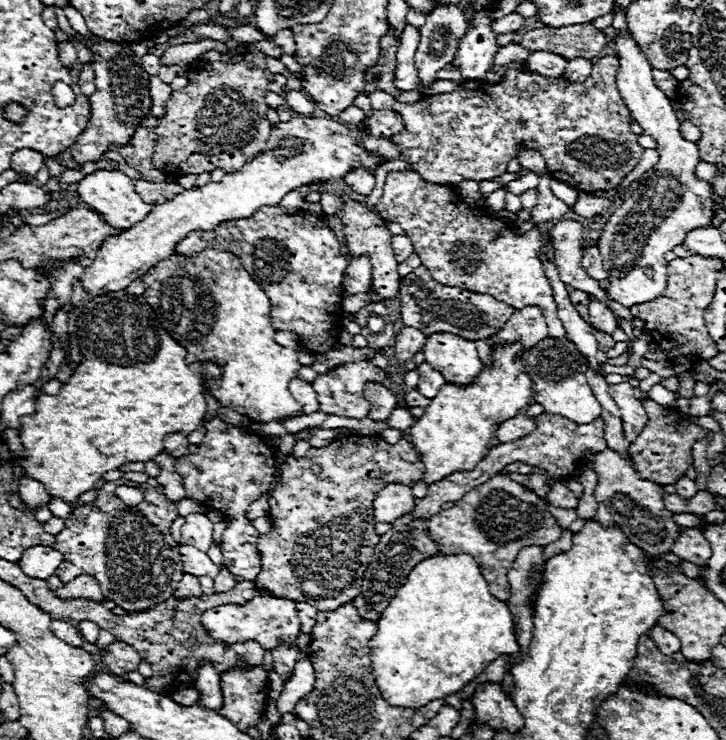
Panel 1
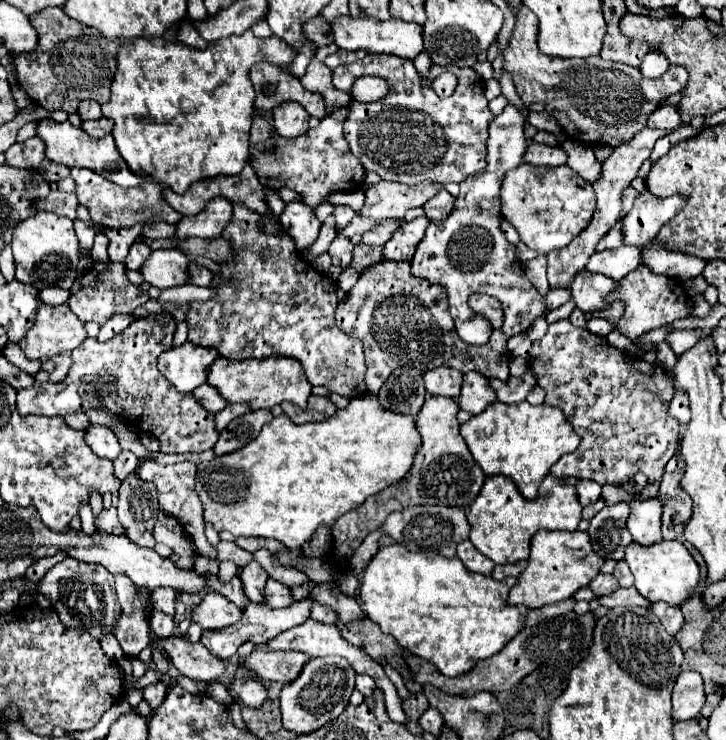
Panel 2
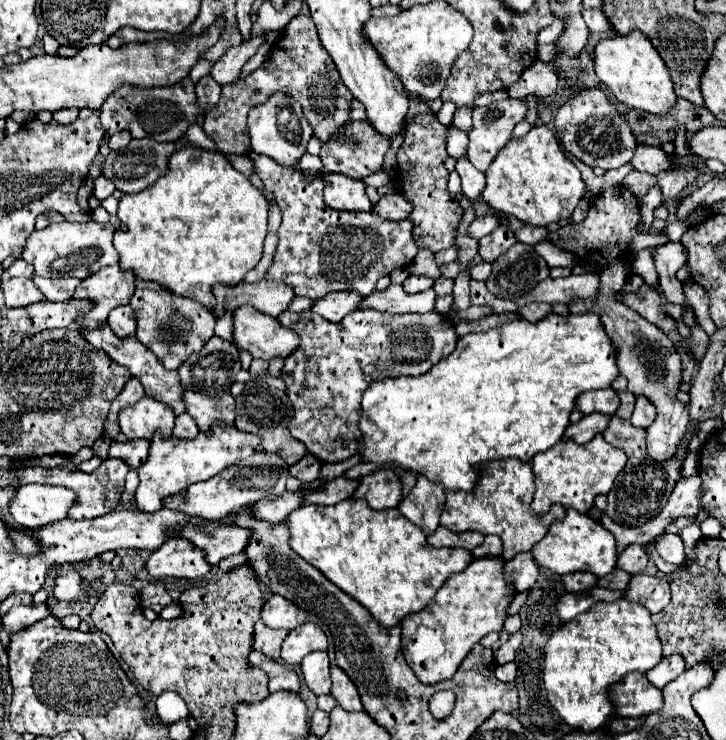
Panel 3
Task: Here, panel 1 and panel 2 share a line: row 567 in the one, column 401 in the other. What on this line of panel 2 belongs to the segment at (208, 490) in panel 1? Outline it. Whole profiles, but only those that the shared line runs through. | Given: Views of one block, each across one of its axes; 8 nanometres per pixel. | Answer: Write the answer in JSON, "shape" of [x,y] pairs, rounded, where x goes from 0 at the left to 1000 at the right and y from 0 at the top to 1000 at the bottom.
{"shape":[[[579,292],[565,300],[554,300],[551,308],[537,319],[537,324],[526,332],[529,351],[567,351],[570,341],[584,319],[584,311],[590,305],[590,295]]]}

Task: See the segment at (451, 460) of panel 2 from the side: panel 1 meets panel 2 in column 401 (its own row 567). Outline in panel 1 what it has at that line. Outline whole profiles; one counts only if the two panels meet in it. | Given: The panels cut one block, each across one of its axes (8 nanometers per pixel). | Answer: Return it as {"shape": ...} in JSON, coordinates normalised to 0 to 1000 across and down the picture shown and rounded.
{"shape":[[[683,641],[664,657],[642,665],[623,686],[592,700],[592,719],[598,730],[606,732],[603,749],[645,746],[653,754],[667,754],[656,759],[664,765],[678,803],[697,814],[702,808],[702,792],[694,776],[700,776],[711,749],[725,738],[752,738],[774,724],[774,714],[763,697],[758,692],[747,692],[744,681],[755,684],[755,678],[738,670],[730,659],[702,649],[694,641]]]}

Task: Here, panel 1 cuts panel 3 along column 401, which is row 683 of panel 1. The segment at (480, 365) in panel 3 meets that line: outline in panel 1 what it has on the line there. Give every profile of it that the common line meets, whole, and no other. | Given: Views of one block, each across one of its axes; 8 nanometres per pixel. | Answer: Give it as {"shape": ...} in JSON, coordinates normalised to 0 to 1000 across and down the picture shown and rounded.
{"shape":[[[647,749],[595,751],[573,762],[526,827],[521,854],[507,868],[507,876],[523,938],[534,951],[554,957],[579,957],[592,946],[614,943],[658,916],[689,884],[708,884],[716,878],[708,857],[708,832],[702,830],[700,816],[675,803],[672,786]]]}

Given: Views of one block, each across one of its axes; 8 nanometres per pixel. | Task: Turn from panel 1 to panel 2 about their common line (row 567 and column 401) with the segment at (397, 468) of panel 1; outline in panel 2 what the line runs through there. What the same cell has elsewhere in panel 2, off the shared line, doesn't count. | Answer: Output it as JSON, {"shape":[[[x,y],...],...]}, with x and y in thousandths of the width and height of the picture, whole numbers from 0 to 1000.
{"shape":[[[526,351],[499,368],[488,392],[477,397],[477,405],[466,408],[463,438],[479,454],[499,459],[507,495],[504,530],[512,535],[521,532],[532,511],[551,495],[565,495],[579,503],[614,495],[628,497],[636,505],[653,500],[669,511],[686,511],[691,516],[702,511],[697,451],[686,443],[664,470],[664,478],[647,476],[625,446],[612,386],[570,373],[562,354]]]}

